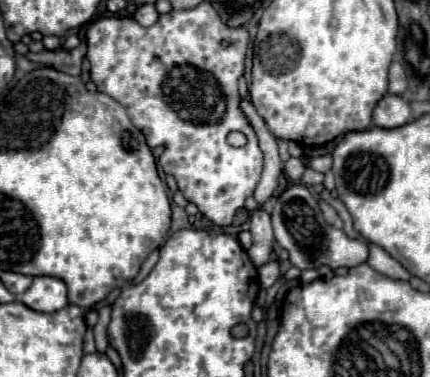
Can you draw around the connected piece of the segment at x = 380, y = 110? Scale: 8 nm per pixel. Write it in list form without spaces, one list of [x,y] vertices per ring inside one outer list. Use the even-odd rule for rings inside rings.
[[[386,94],[374,108],[372,122],[378,128],[398,128],[410,122],[410,106],[400,98]]]

